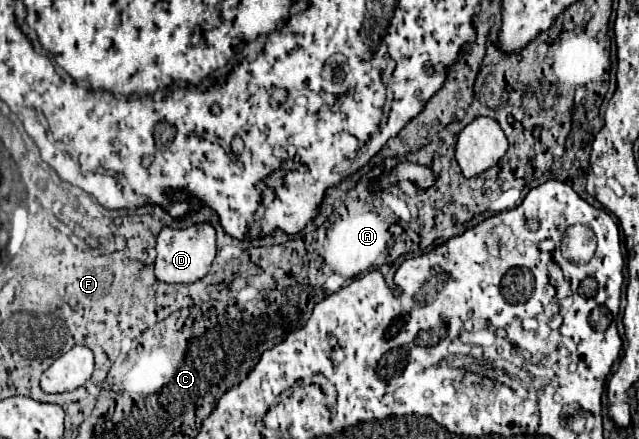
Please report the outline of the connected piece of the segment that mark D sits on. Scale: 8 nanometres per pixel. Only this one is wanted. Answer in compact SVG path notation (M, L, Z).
M163 227L163 231L157 237L157 259L155 259L155 277L163 283L195 283L203 279L209 273L209 267L215 259L215 229L213 227L189 227L189 229L169 229Z

